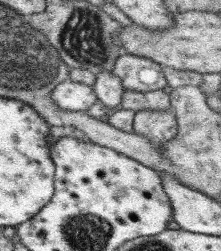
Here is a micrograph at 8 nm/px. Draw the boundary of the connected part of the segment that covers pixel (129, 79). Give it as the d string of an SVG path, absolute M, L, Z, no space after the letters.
M121 54L112 73L123 81L127 90L149 92L168 85L162 65L137 55Z

